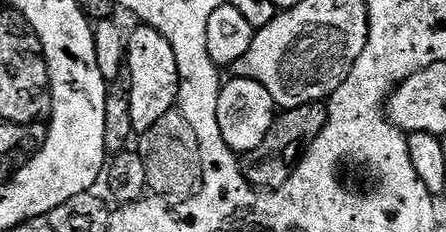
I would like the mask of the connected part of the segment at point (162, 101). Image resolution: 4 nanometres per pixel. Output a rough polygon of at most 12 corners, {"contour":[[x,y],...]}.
{"contour":[[145,24],[125,39],[131,128],[176,106],[178,71],[164,36]]}

